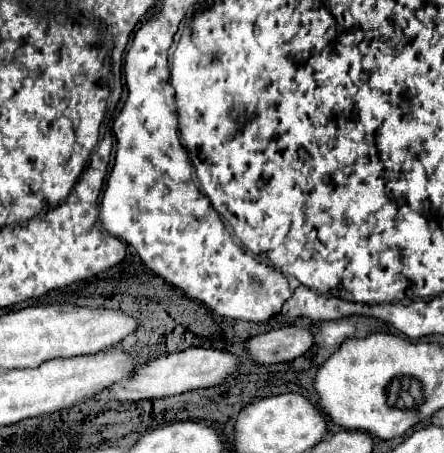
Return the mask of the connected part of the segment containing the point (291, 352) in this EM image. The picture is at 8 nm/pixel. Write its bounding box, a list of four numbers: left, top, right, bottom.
[245,327,313,365]

